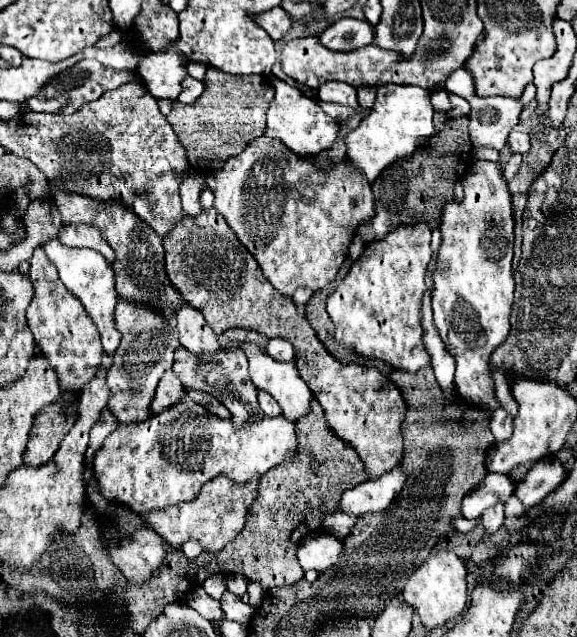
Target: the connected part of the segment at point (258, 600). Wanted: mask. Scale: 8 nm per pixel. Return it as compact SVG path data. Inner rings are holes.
M256 581L254 583L248 583L248 595L250 595L250 605L254 609L258 609L262 605L262 597L264 597L264 591L262 591L262 585L258 585Z

